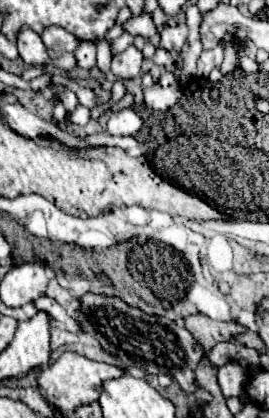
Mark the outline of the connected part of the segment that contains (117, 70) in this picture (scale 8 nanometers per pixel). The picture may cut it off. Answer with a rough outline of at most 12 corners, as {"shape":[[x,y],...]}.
{"shape":[[130,44],[112,56],[112,74],[120,80],[138,76],[142,52]]}

